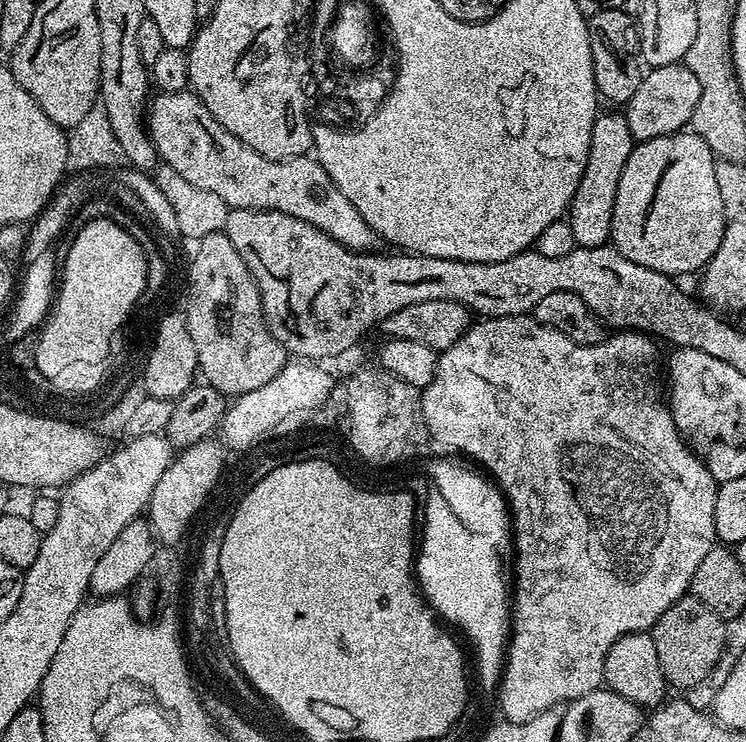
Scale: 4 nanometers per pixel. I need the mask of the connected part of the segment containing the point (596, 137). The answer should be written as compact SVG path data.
M601 111L590 134L590 154L586 158L586 170L582 170L582 182L578 182L578 190L574 190L574 198L566 213L579 247L597 248L611 241L618 178L622 178L622 166L626 166L626 158L630 158L633 147L630 126L623 114Z

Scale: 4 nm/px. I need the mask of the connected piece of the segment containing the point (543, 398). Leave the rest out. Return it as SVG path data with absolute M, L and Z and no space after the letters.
M528 314L522 316L494 316L484 318L479 322L473 323L468 331L465 332L464 336L458 338L458 342L454 342L454 346L450 346L446 351L439 353L434 378L419 393L421 412L424 415L425 426L431 439L436 444L440 443L442 447L449 448L452 451L449 453L459 454L461 457L467 458L469 461L479 465L491 479L495 480L501 492L504 494L504 499L508 501L514 529L516 584L514 580L514 603L511 605L511 639L507 644L506 663L499 683L504 687L504 707L502 708L507 711L509 719L514 724L526 722L530 718L534 718L551 708L564 706L569 701L582 698L583 695L590 694L591 691L601 687L604 684L604 663L606 662L606 654L610 650L610 646L618 638L622 638L631 632L647 632L651 630L658 622L658 618L662 618L662 614L666 614L666 610L670 610L670 606L674 606L674 602L678 602L691 589L694 570L698 570L698 565L702 562L702 558L706 558L706 554L710 554L710 550L717 543L716 531L714 530L714 502L716 501L718 481L712 477L710 470L706 470L706 466L702 461L692 453L691 448L684 443L684 439L678 434L678 430L674 426L672 409L666 403L665 393L662 391L662 388L660 392L659 386L656 385L655 343L657 344L657 341L651 335L643 332L620 330L615 334L609 335L605 340L597 344L579 344L570 338L566 338L566 334L562 334L550 326L542 326Z

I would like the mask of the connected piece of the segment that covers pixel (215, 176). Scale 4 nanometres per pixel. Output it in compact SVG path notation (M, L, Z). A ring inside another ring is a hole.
M191 90L160 94L151 101L146 112L148 135L151 136L156 155L169 164L190 186L218 194L229 209L261 208L267 212L290 214L302 218L318 230L330 234L351 252L375 253L381 247L380 235L354 210L354 202L334 186L330 174L311 155L271 160L243 144Z

